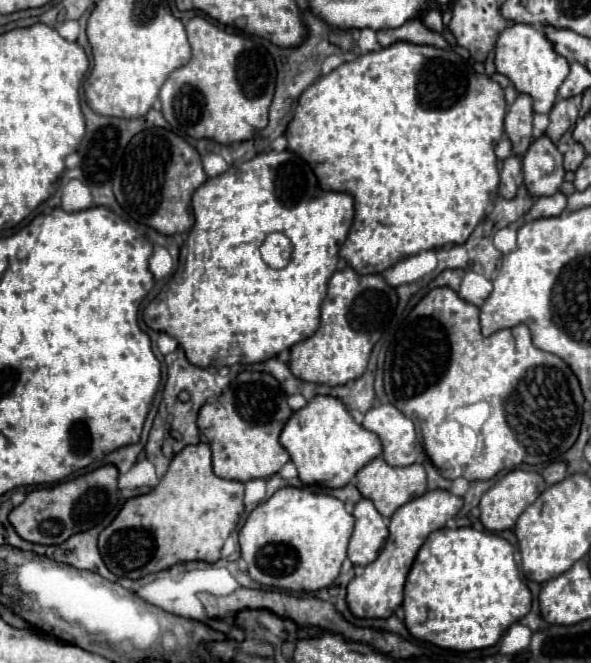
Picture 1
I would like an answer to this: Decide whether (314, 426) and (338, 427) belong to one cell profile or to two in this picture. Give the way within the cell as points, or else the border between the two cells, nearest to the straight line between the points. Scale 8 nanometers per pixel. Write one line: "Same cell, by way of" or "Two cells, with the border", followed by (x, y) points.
Same cell, by way of (325, 448)

